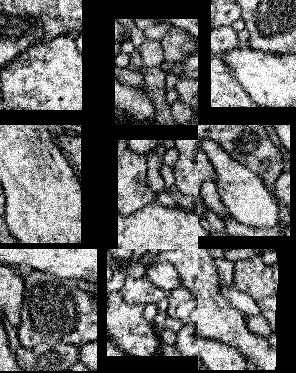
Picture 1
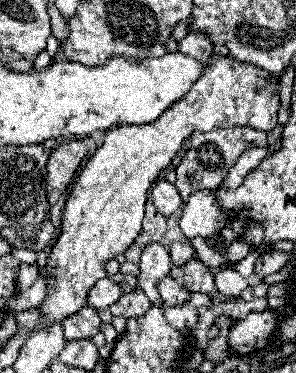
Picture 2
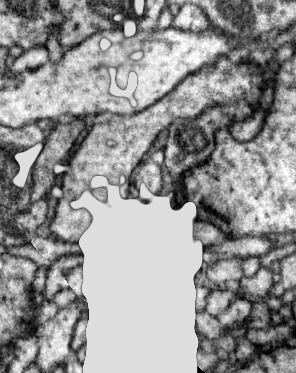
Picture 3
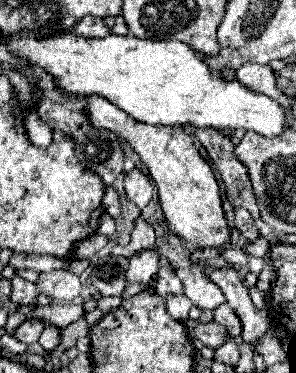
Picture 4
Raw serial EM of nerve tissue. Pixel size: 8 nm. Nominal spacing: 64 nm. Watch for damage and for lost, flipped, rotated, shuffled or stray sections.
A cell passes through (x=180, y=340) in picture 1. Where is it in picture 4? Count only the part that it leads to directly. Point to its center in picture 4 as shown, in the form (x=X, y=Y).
(x=211, y=335)

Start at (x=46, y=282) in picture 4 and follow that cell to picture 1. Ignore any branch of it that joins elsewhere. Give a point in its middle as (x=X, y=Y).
(x=152, y=53)

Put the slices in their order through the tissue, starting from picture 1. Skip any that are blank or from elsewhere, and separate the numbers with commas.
1, 2, 3, 4

